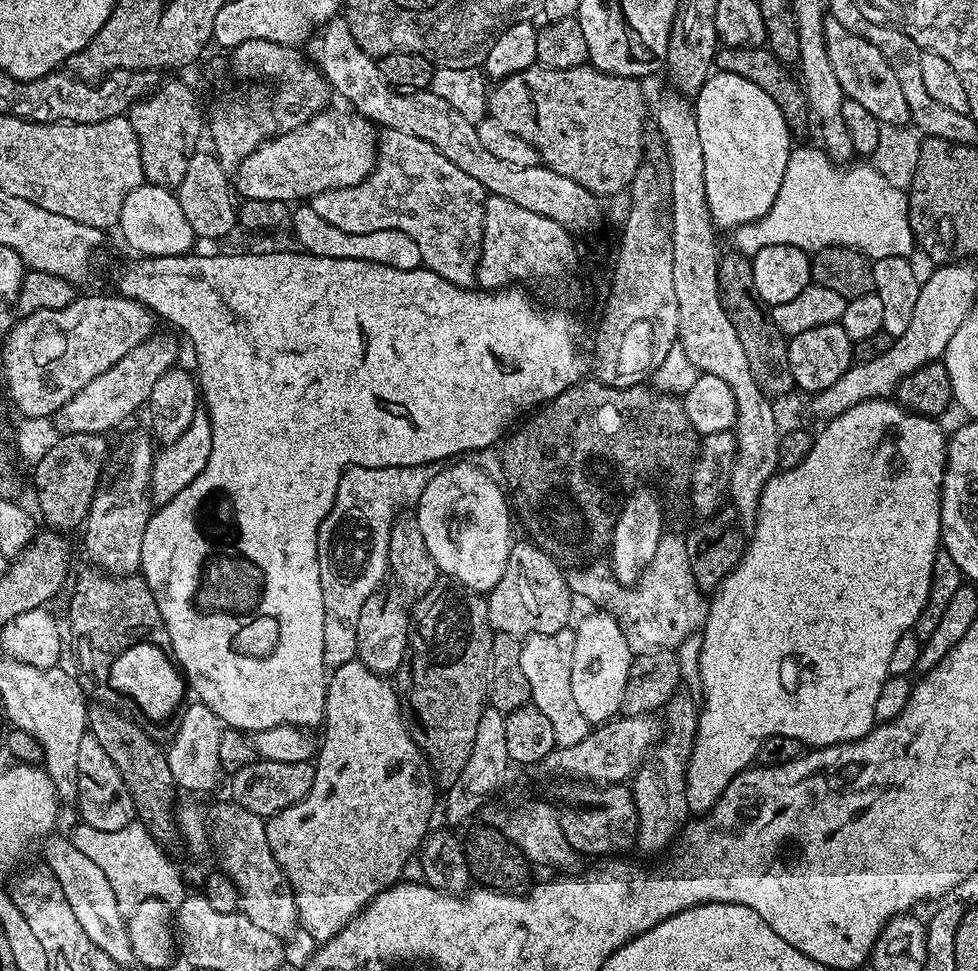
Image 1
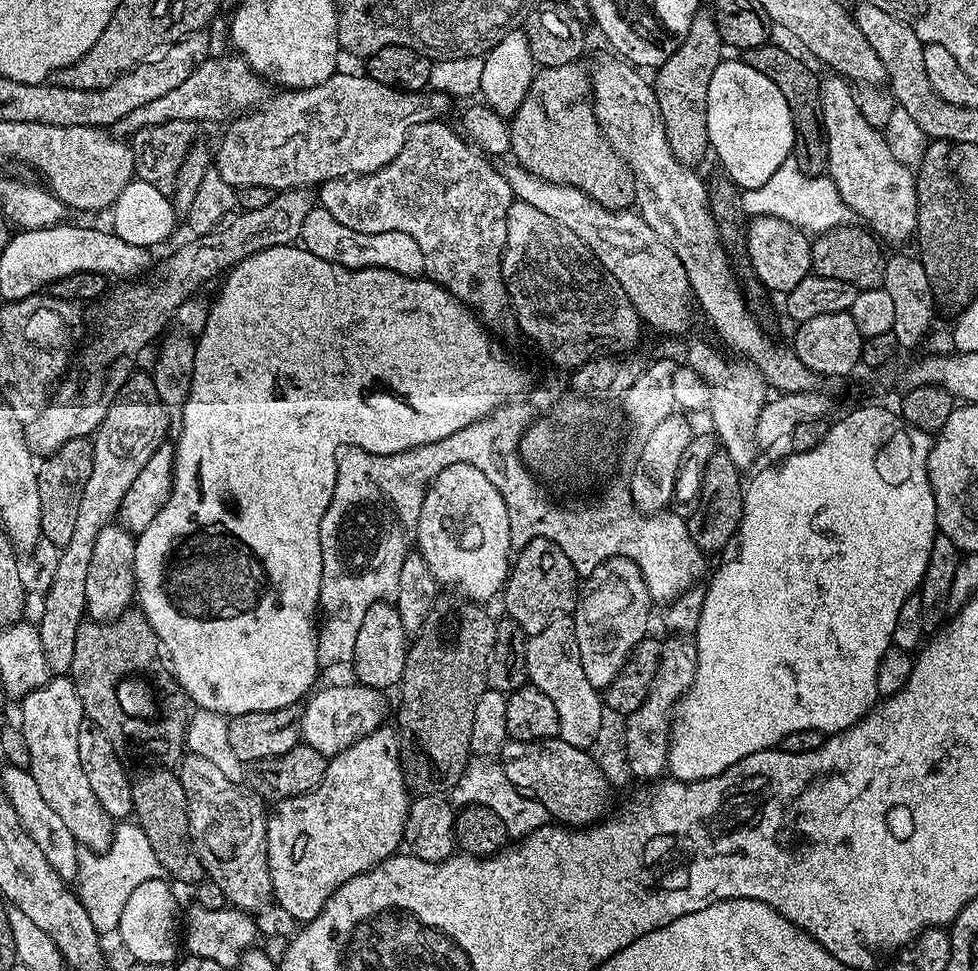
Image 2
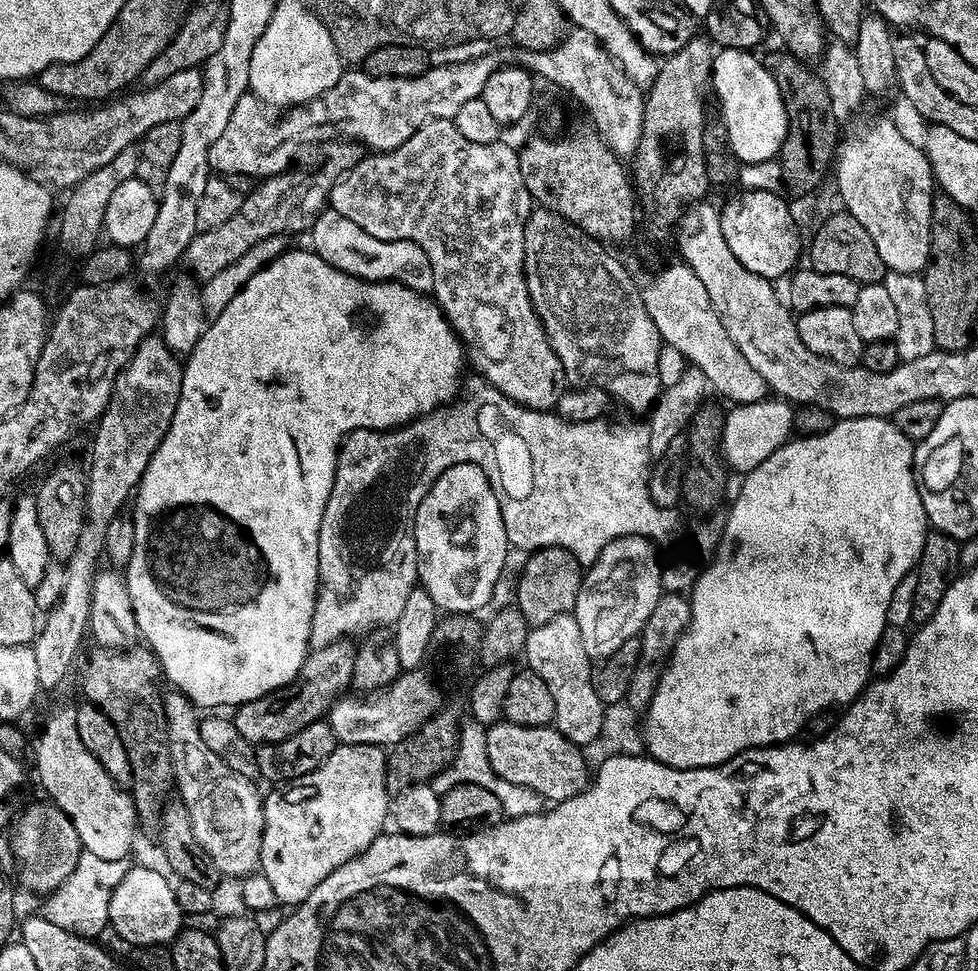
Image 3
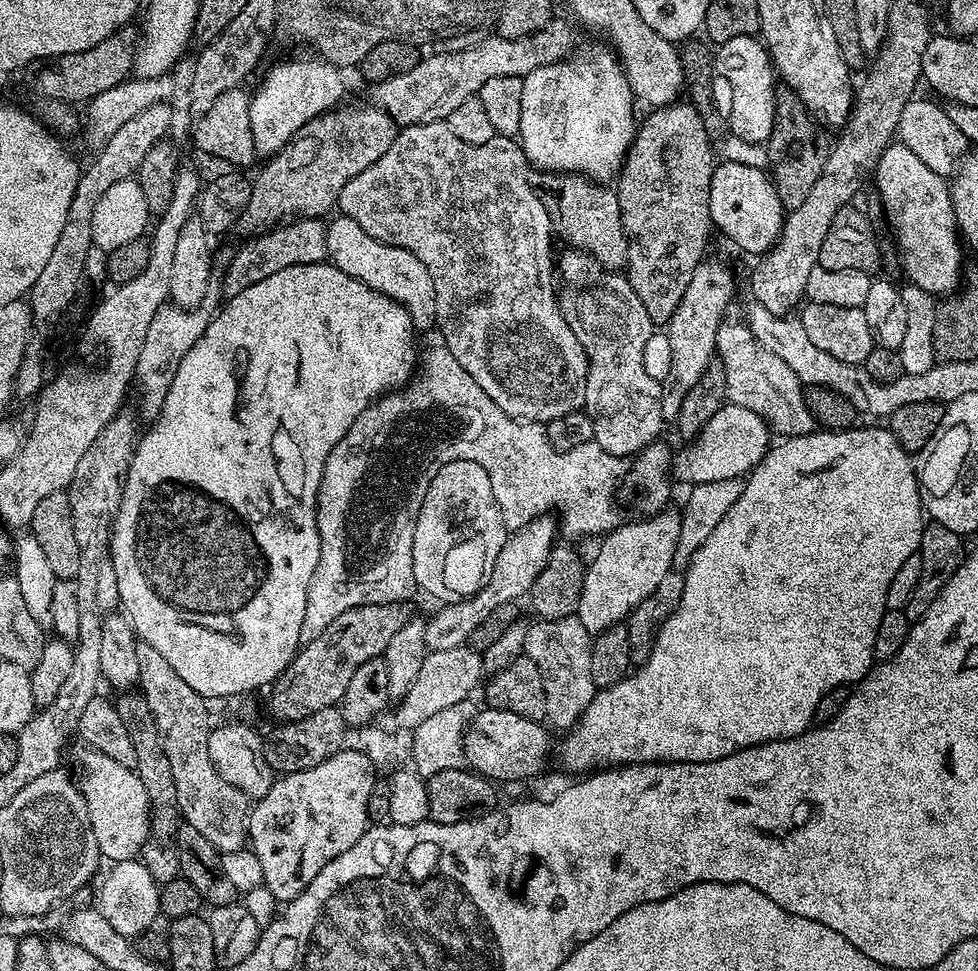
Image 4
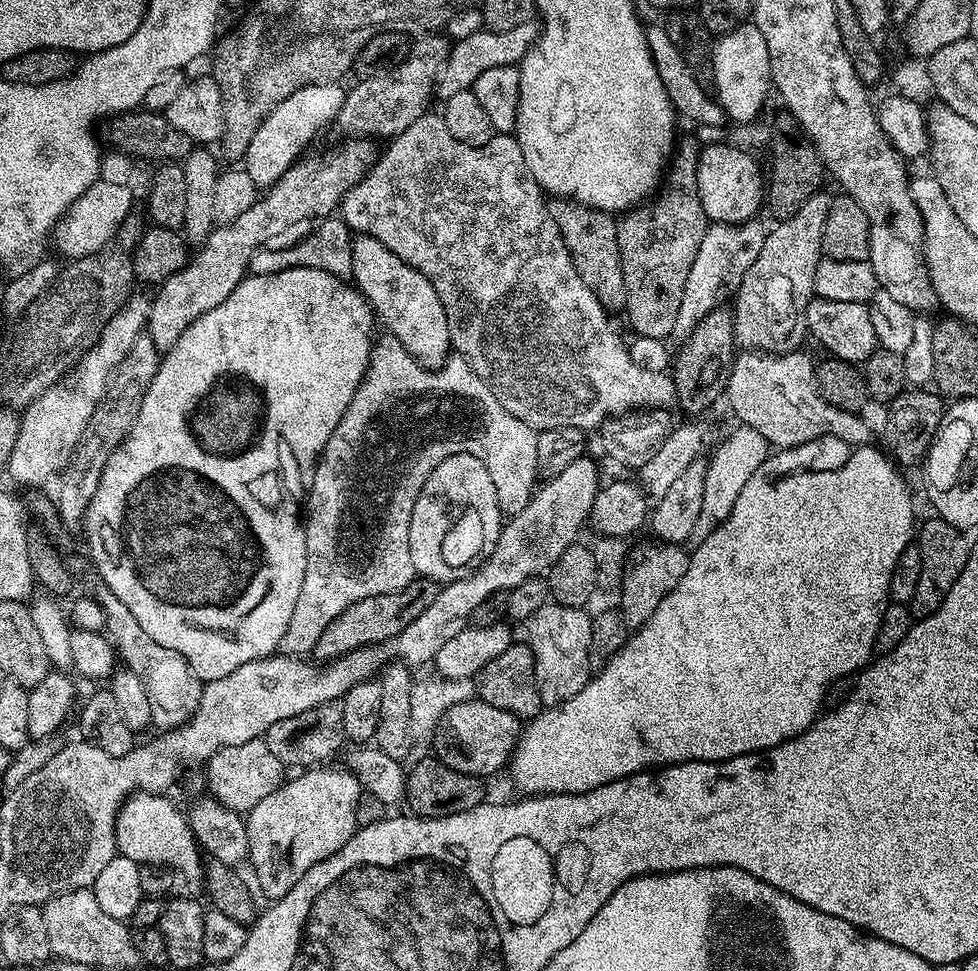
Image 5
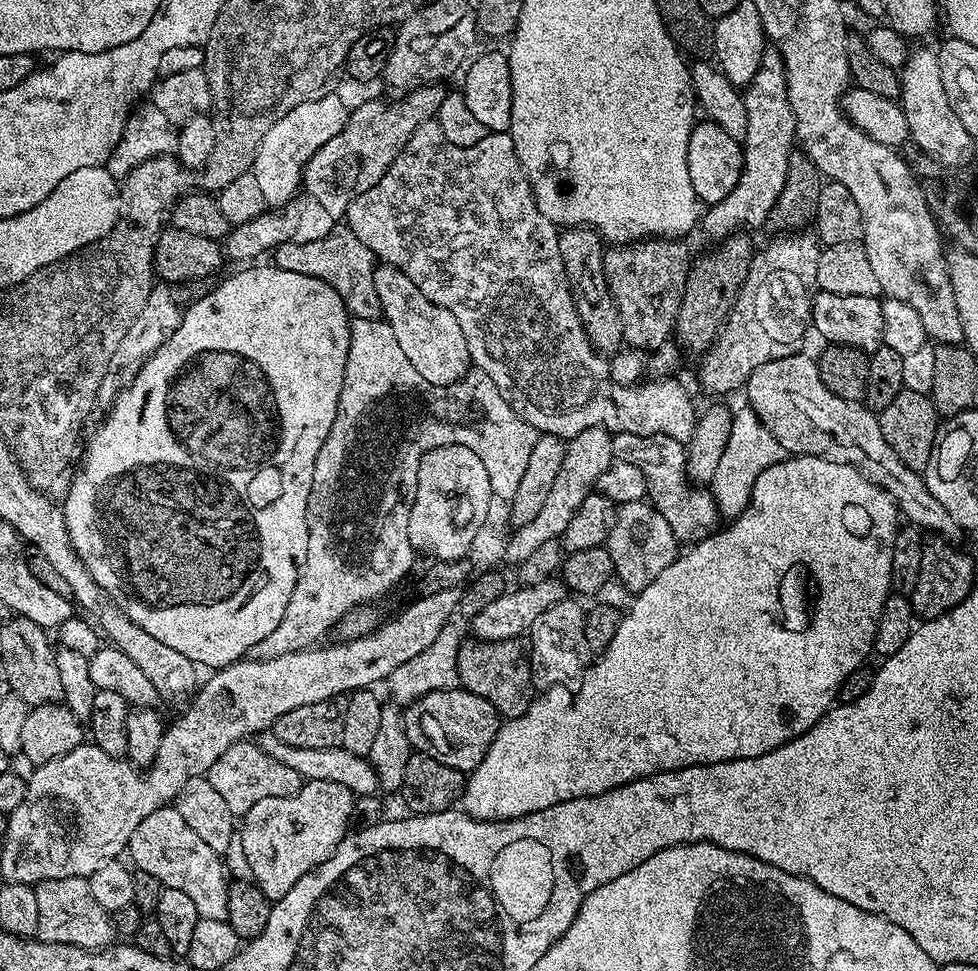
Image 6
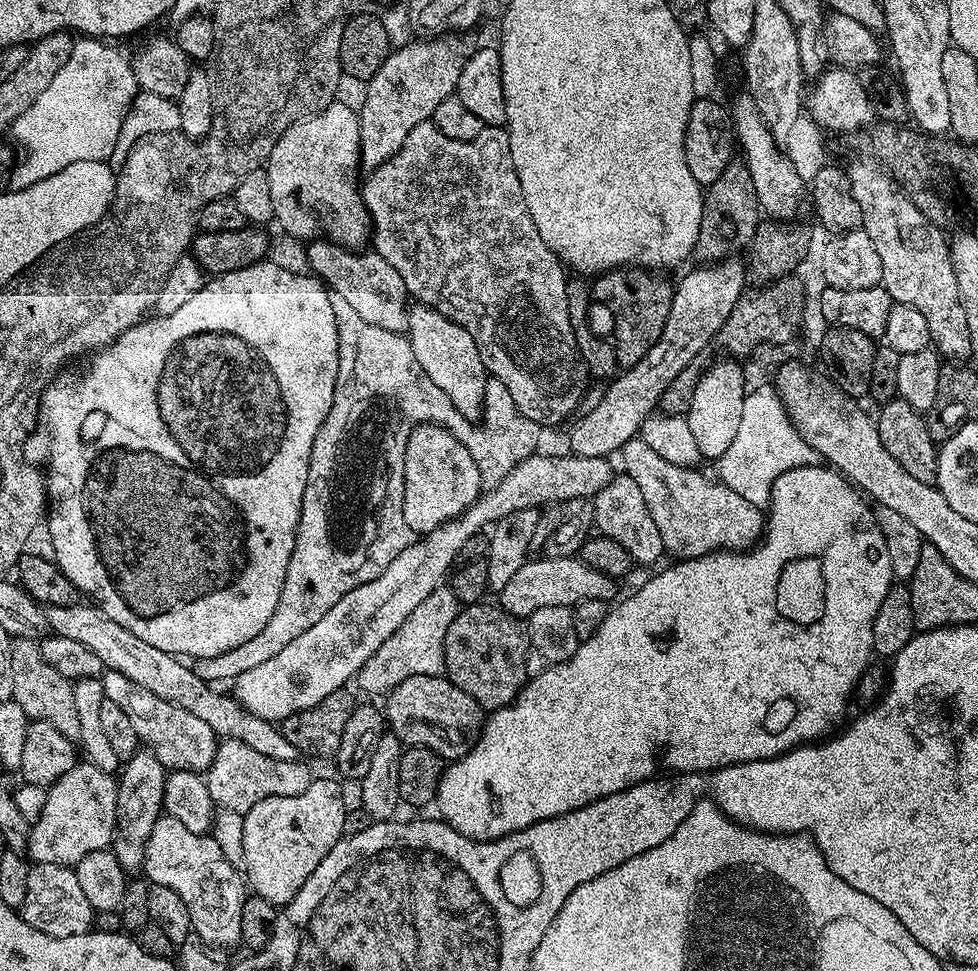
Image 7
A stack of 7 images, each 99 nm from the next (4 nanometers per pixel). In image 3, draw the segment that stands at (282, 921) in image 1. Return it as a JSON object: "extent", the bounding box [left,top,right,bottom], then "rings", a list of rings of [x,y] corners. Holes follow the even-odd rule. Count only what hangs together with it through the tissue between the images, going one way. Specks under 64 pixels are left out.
{"extent":[163,690,264,878],"rings":[[[175,690],[163,693],[164,719],[168,721],[168,749],[172,759],[172,775],[178,799],[190,810],[190,826],[198,846],[218,866],[221,877],[245,878],[260,867],[264,801],[256,793],[253,781],[238,774],[202,742],[201,713],[187,696]]]}

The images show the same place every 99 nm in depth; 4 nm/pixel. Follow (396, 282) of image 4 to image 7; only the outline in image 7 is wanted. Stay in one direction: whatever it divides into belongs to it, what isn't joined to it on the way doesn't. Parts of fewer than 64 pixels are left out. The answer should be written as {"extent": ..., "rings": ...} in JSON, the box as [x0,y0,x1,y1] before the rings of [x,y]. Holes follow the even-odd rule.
{"extent":[406,302,490,421],"rings":[[[416,302],[408,309],[408,327],[406,335],[414,350],[414,358],[420,369],[454,402],[458,414],[467,420],[479,421],[484,406],[484,391],[490,379],[482,358],[478,354],[478,346],[474,346],[474,338],[462,326],[455,324],[450,318],[438,314],[430,306]]]}

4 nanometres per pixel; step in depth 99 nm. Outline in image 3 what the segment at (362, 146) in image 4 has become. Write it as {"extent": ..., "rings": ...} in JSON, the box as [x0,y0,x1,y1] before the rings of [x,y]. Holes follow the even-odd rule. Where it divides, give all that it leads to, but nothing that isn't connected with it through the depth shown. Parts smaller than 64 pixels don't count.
{"extent":[183,142,362,281],"rings":[[[340,142],[328,156],[328,161],[311,176],[304,172],[299,176],[296,170],[280,173],[261,179],[251,193],[241,199],[238,214],[222,226],[209,232],[197,232],[190,246],[185,250],[183,259],[188,260],[188,268],[197,281],[214,278],[218,270],[226,270],[230,262],[235,262],[250,250],[250,246],[262,242],[262,238],[282,236],[291,237],[291,232],[307,233],[316,217],[326,208],[326,190],[331,189],[337,180],[362,159],[361,145],[355,142]]]}

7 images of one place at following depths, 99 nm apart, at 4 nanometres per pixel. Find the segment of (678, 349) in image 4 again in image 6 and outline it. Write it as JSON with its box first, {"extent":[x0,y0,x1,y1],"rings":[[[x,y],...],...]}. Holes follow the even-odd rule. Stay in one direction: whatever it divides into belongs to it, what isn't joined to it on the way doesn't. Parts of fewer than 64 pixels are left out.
{"extent":[702,46,797,242],"rings":[[[774,46],[765,47],[762,62],[758,66],[758,74],[754,74],[752,81],[743,89],[742,95],[746,106],[746,138],[742,142],[744,169],[738,178],[738,186],[734,186],[730,195],[722,202],[711,205],[705,211],[708,212],[705,216],[703,213],[702,228],[704,224],[704,232],[712,239],[712,242],[726,240],[739,230],[763,229],[767,225],[770,210],[774,210],[774,202],[778,202],[778,194],[782,194],[782,186],[786,186],[786,170],[790,162],[790,154],[797,143],[796,119],[788,97],[786,70],[777,48]]]}

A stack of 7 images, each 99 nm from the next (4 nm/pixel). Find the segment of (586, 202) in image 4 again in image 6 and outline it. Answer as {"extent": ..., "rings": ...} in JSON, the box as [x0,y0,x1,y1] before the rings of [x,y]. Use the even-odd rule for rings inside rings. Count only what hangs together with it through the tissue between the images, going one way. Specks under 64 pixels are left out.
{"extent":[558,226,624,354],"rings":[[[577,226],[564,228],[558,238],[558,254],[562,254],[562,262],[566,270],[568,286],[572,289],[572,297],[578,310],[578,318],[582,318],[582,326],[590,338],[596,351],[601,354],[619,352],[624,344],[622,334],[622,314],[618,314],[618,306],[614,302],[614,294],[606,280],[604,254],[606,241],[593,228]]]}

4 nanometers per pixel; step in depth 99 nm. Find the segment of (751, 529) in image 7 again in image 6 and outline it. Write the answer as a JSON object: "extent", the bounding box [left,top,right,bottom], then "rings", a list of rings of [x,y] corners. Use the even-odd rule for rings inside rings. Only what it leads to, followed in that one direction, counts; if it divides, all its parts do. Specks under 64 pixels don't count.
{"extent":[612,432,722,546],"rings":[[[617,432],[612,436],[612,454],[616,460],[625,460],[642,470],[648,483],[647,499],[670,522],[670,530],[674,530],[674,538],[681,545],[691,546],[697,540],[705,540],[721,527],[722,517],[711,491],[690,483],[685,441],[662,434],[639,436]]]}

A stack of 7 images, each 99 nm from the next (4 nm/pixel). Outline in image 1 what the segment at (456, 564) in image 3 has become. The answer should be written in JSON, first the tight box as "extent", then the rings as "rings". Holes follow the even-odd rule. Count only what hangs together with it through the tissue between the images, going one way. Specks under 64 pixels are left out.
{"extent":[414,462,514,594],"rings":[[[460,462],[441,467],[436,476],[430,478],[426,490],[422,490],[422,498],[414,506],[414,515],[418,522],[418,530],[422,530],[426,550],[430,550],[430,558],[434,558],[437,569],[445,577],[463,584],[465,588],[487,594],[494,586],[498,586],[498,578],[502,578],[502,573],[506,571],[506,558],[510,558],[510,550],[514,543],[514,516],[510,511],[509,497],[499,483],[496,485],[482,469],[475,468],[472,464],[456,463]]]}

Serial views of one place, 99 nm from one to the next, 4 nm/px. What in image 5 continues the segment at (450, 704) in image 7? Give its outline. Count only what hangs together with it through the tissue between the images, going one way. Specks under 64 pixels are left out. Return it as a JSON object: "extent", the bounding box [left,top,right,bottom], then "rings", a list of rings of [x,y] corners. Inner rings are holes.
{"extent":[443,698,522,778],"rings":[[[473,698],[455,705],[444,715],[443,723],[447,726],[456,748],[446,755],[446,763],[454,770],[462,770],[462,774],[470,774],[481,778],[489,778],[500,767],[507,765],[516,749],[516,742],[522,731],[521,721],[506,710],[498,710],[498,706],[490,706],[485,700]]]}

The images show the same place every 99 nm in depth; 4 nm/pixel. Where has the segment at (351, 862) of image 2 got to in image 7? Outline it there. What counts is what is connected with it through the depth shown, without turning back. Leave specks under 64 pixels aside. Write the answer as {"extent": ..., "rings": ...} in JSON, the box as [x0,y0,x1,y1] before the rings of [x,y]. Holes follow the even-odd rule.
{"extent":[242,779,345,906],"rings":[[[313,779],[302,794],[283,796],[282,798],[266,798],[258,802],[249,812],[243,813],[242,850],[244,862],[242,865],[246,884],[255,895],[261,896],[266,902],[277,906],[290,903],[294,894],[306,886],[306,878],[318,870],[318,862],[330,854],[333,846],[345,835],[344,828],[344,800],[340,797],[340,788],[332,780]]]}

